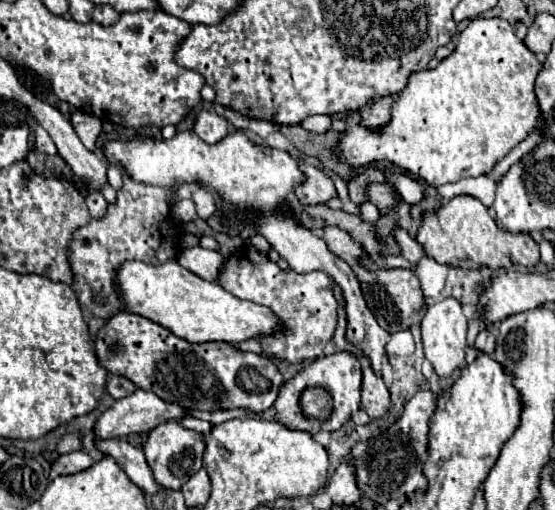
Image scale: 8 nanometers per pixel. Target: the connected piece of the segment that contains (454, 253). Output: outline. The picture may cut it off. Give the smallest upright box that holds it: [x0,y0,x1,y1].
[415,196,539,268]

